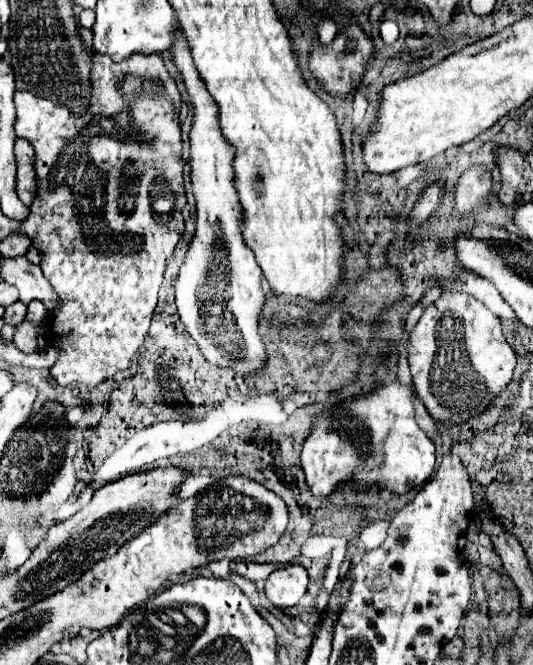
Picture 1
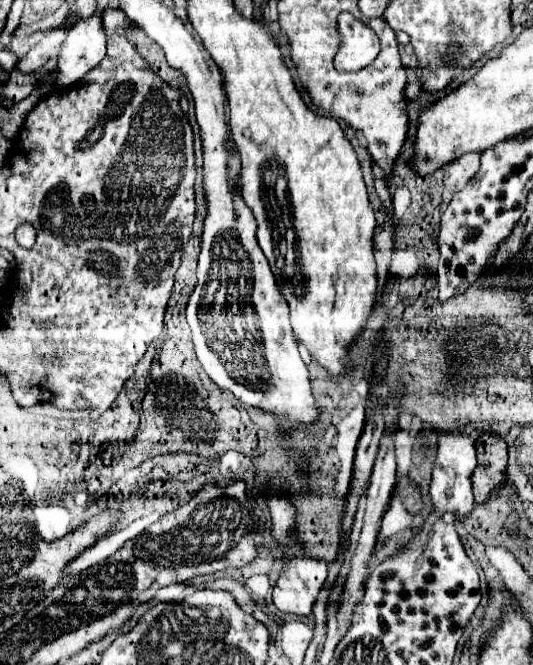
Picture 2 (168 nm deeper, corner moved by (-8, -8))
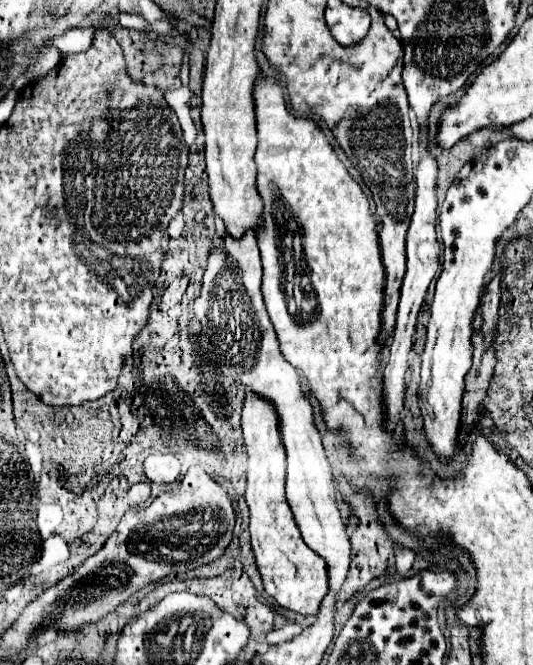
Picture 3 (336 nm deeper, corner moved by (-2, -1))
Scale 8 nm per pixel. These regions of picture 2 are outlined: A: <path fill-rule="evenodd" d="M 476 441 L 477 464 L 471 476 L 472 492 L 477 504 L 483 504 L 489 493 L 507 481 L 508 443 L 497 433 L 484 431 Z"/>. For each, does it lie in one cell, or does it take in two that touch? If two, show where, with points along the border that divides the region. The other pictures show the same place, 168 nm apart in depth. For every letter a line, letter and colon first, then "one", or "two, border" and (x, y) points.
A: one

